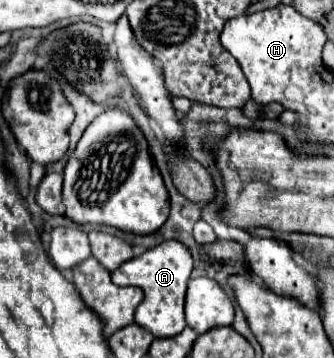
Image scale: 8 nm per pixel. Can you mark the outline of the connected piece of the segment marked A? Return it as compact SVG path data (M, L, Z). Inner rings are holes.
M167 240L155 248L149 248L141 256L123 262L117 270L111 272L111 278L113 284L117 286L141 288L145 298L135 310L135 322L147 328L151 334L155 334L155 338L171 338L183 332L183 328L187 326L183 306L185 306L185 290L191 270L193 270L193 258L187 246L177 240Z

